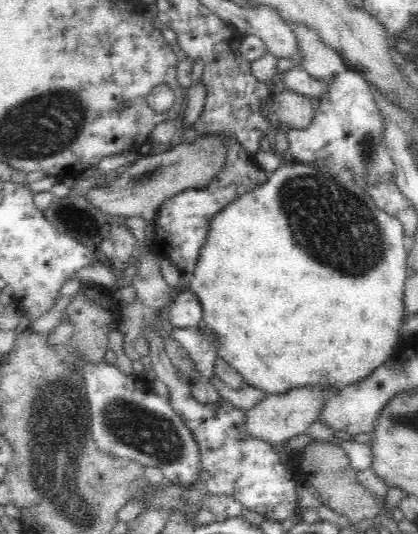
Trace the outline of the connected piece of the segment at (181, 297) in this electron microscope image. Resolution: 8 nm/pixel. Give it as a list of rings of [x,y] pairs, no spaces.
[[[189,291],[175,293],[168,309],[169,321],[174,328],[189,328],[202,319],[202,306],[197,296]]]

